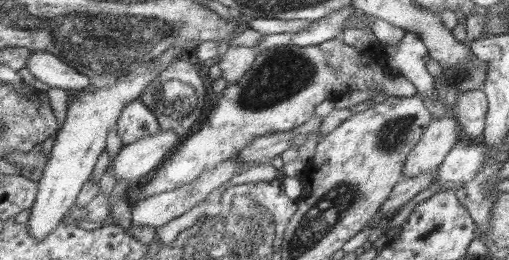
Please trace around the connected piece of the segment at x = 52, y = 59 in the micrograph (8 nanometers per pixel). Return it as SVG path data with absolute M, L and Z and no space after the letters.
M32 51L28 55L26 68L49 87L64 88L67 91L80 91L90 84L90 78L78 69L64 62L50 51Z

